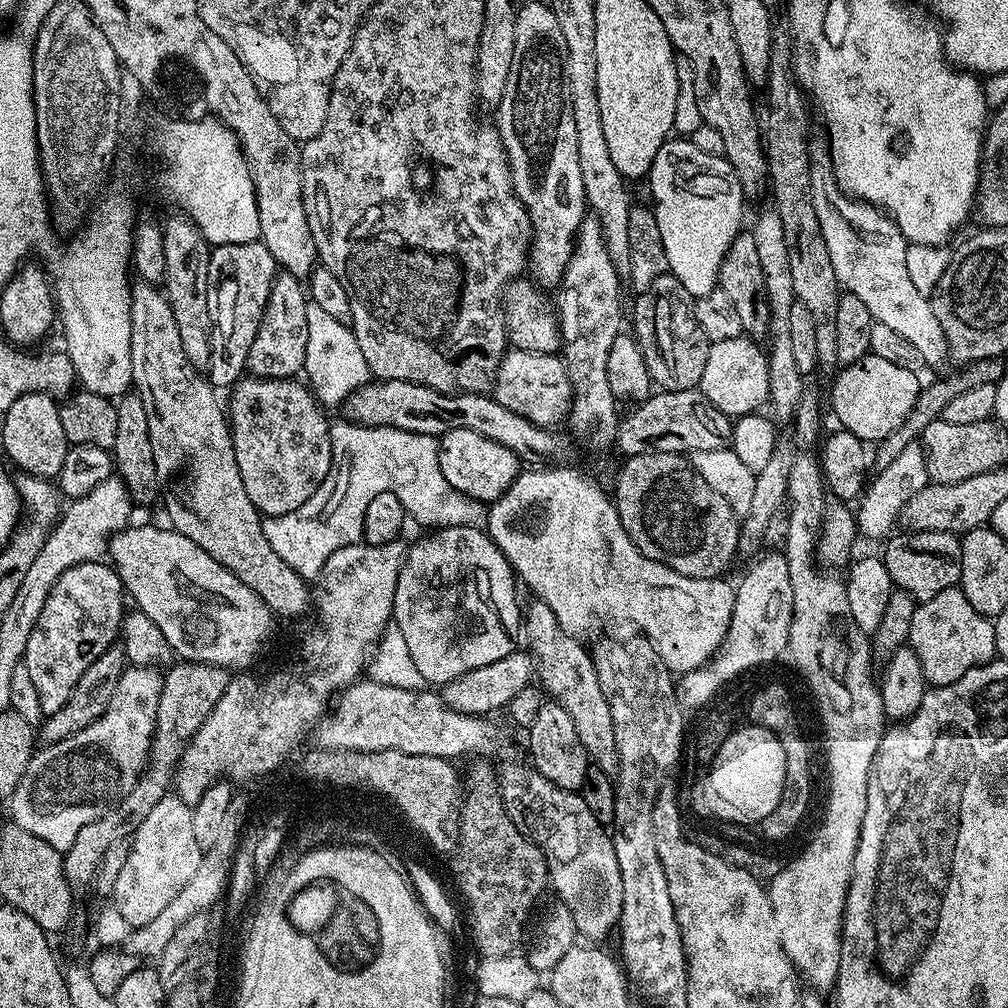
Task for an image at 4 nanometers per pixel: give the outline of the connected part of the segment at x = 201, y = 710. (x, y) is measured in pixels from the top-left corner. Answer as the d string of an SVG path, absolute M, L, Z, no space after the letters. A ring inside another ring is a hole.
M180 660L167 673L163 673L164 686L162 694L158 698L158 710L156 711L156 728L152 732L152 748L148 751L147 772L141 776L140 781L126 794L126 798L120 801L115 808L111 808L102 818L89 822L78 830L78 838L74 838L74 846L63 853L64 873L69 884L93 883L96 869L100 867L100 861L113 851L112 844L119 840L127 841L136 833L138 826L162 802L164 796L169 795L174 784L174 770L180 767L182 754L188 748L188 742L192 735L206 722L206 718L218 706L218 698L226 694L226 686L230 679L227 668L219 668L213 664L195 664L192 660Z

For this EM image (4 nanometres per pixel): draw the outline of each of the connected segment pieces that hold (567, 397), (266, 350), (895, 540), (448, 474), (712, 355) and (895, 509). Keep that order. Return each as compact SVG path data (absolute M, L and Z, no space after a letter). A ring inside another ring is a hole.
M517 348L505 351L502 362L498 366L498 374L494 385L494 395L506 410L514 410L514 414L522 414L522 418L530 418L543 428L552 428L565 419L572 406L572 387L570 378L564 369L564 361L559 355L523 352Z
M281 271L272 281L270 298L258 334L254 334L254 343L250 345L247 371L253 377L262 380L291 380L304 371L306 362L306 310L310 300L306 288L297 277Z
M901 531L893 535L883 545L882 559L890 574L893 585L906 591L916 602L934 598L934 594L942 594L942 590L959 585L962 574L961 537L955 532L913 532Z
M450 430L445 436L439 437L438 466L442 466L442 478L454 486L462 494L475 500L491 502L497 500L515 482L522 471L522 461L514 454L514 450L506 450L499 442L492 442L482 434L474 434L474 430Z
M742 334L738 338L728 338L713 341L708 348L706 367L698 385L704 399L711 402L716 408L722 410L730 418L739 418L751 415L764 406L769 396L769 364L765 349L751 337Z
M919 443L906 446L906 450L902 450L894 462L890 462L890 466L879 469L871 477L859 497L860 509L857 507L854 512L859 535L863 539L865 536L868 540L887 541L893 535L892 527L903 517L906 502L910 502L910 498L914 498L914 494L918 494L918 490L922 490L929 482L928 462L923 447Z

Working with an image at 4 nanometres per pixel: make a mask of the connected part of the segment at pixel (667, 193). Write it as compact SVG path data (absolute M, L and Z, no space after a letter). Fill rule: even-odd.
M669 138L658 150L646 177L646 183L652 187L652 200L656 203L654 218L658 222L658 231L662 234L662 246L666 246L668 272L686 286L694 298L710 294L718 287L722 258L736 241L736 235L742 230L744 203L746 197L730 162L723 156L705 154L698 150L691 139Z

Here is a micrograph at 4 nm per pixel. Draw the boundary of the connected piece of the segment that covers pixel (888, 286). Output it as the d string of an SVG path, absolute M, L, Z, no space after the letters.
M813 143L810 148L812 201L818 226L822 226L822 238L826 238L826 251L830 254L830 266L834 266L836 283L866 305L875 323L890 326L890 330L902 334L906 342L913 344L918 354L922 354L925 365L947 361L946 334L934 314L932 300L914 290L914 282L910 282L906 271L908 241L881 209L844 195L836 184L829 149L821 144Z

